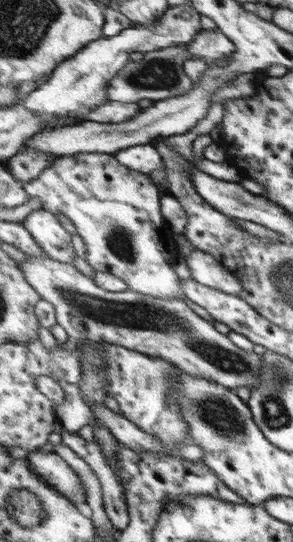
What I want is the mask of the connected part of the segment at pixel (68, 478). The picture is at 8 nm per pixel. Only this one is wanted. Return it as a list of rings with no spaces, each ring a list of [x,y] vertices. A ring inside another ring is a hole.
[[[32,451],[27,459],[34,470],[42,474],[42,478],[46,478],[46,482],[61,490],[62,494],[71,501],[88,502],[82,479],[59,453]]]

